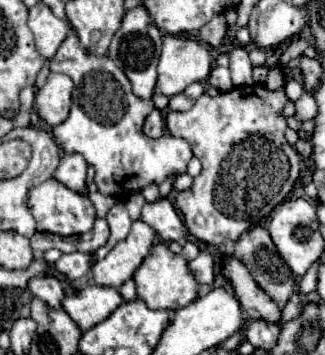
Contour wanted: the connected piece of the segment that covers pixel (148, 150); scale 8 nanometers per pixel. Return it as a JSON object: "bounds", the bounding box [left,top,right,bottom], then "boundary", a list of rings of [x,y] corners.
{"bounds":[50,34,192,198],"boundary":[[[70,34],[58,48],[50,70],[72,78],[78,94],[72,96],[70,116],[52,130],[56,144],[64,154],[82,154],[96,168],[96,184],[100,194],[124,198],[142,192],[150,184],[162,184],[168,176],[178,178],[186,172],[192,158],[190,144],[182,138],[162,136],[150,138],[144,134],[144,118],[154,110],[154,102],[142,100],[132,92],[126,74],[108,56],[86,56],[78,48],[78,40]]]}

